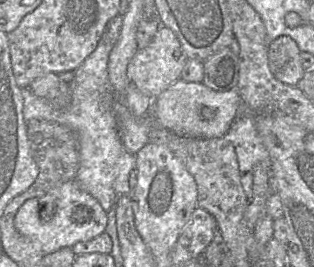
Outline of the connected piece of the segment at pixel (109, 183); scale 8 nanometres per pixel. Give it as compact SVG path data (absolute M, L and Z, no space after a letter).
M122 16L111 19L101 36L96 49L74 71L70 82L72 101L68 108L55 109L44 98L36 96L29 88L21 91L23 98L23 117L30 120L47 120L69 127L76 135L79 144L79 167L75 180L87 193L98 200L108 212L121 195L130 195L129 176L136 166L136 158L128 153L120 139L112 102L107 102L105 92L114 94L108 78L110 53L117 43L122 28Z

